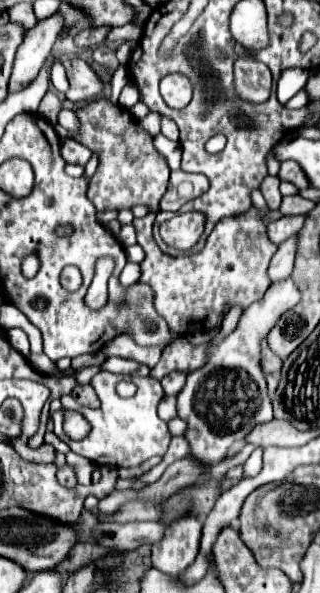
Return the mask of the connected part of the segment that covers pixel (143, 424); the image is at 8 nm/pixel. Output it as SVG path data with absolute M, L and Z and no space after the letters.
M101 371L99 375L95 375L91 379L91 385L97 393L97 397L101 399L101 407L99 409L87 409L87 407L77 407L77 401L71 395L61 397L63 409L73 409L79 411L87 417L87 421L91 423L91 431L83 441L71 441L65 431L63 431L63 413L55 411L53 423L55 423L55 435L65 441L71 451L75 451L81 457L87 457L89 461L97 463L97 465L109 465L115 469L129 469L129 467L137 467L143 461L147 461L153 455L163 455L167 451L167 445L171 441L167 423L161 421L157 417L157 405L163 399L163 387L161 381L153 379L153 377L129 377L135 385L137 385L137 395L133 399L121 399L115 393L115 383L119 379L115 379L115 373L109 371Z

